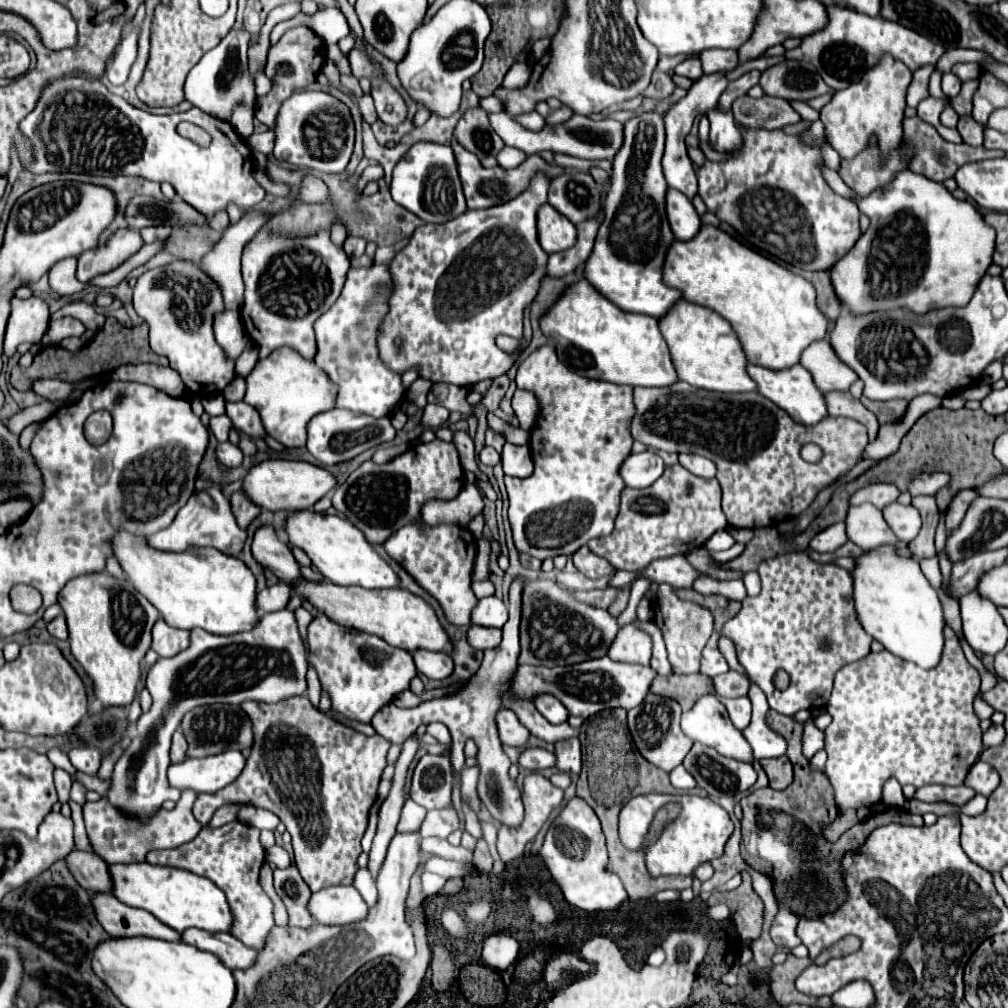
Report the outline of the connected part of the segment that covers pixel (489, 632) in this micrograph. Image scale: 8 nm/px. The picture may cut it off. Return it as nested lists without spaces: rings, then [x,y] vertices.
[[[471,625],[467,631],[467,643],[481,651],[499,645],[499,639],[501,639],[501,629],[487,629],[479,625]]]

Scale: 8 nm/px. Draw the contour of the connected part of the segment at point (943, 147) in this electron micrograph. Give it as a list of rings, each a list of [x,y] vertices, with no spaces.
[[[907,117],[907,119],[903,121],[903,133],[905,133],[903,139],[907,141],[907,145],[911,145],[911,147],[917,151],[917,155],[915,155],[915,159],[911,161],[909,169],[915,171],[915,173],[919,173],[919,175],[925,175],[925,177],[929,177],[929,179],[933,179],[933,181],[939,181],[939,183],[945,181],[945,179],[949,179],[949,177],[953,177],[955,171],[957,171],[961,165],[965,165],[965,163],[983,161],[983,157],[1005,157],[1005,151],[997,151],[997,149],[989,151],[989,149],[985,149],[985,147],[971,147],[971,145],[967,145],[967,143],[955,145],[955,143],[943,141],[943,137],[939,137],[937,129],[935,129],[933,125],[923,123],[919,117]]]

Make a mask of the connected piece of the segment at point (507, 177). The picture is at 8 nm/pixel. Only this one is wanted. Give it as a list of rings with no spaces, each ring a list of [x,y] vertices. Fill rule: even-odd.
[[[455,139],[451,141],[451,147],[455,151],[455,159],[457,159],[457,165],[459,165],[459,175],[461,175],[461,181],[463,181],[463,193],[465,193],[465,201],[467,201],[467,209],[487,209],[487,207],[493,207],[493,205],[501,205],[501,203],[507,203],[511,199],[515,199],[521,191],[525,191],[531,183],[531,179],[537,175],[537,173],[543,173],[547,177],[557,177],[563,173],[563,167],[559,165],[549,165],[545,163],[539,155],[531,155],[527,157],[527,161],[523,161],[519,167],[515,169],[503,169],[503,167],[493,167],[493,169],[485,169],[479,159],[469,153],[467,149],[463,149]]]

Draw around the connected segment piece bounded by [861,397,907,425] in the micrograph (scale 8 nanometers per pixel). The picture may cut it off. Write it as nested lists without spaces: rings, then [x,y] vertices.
[[[861,397],[861,403],[875,413],[875,417],[879,419],[879,423],[887,423],[887,421],[897,421],[903,417],[905,409],[907,409],[907,401],[871,401],[867,397]]]

